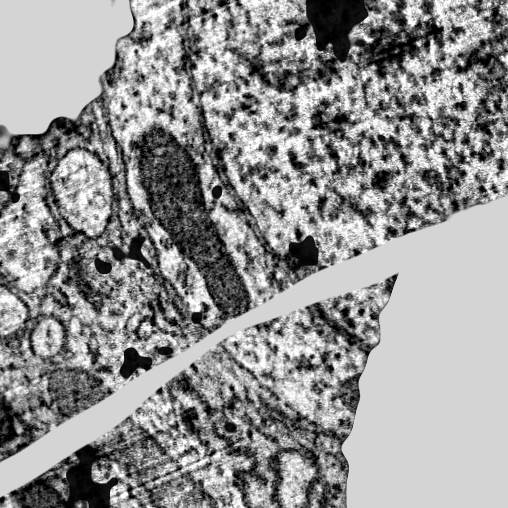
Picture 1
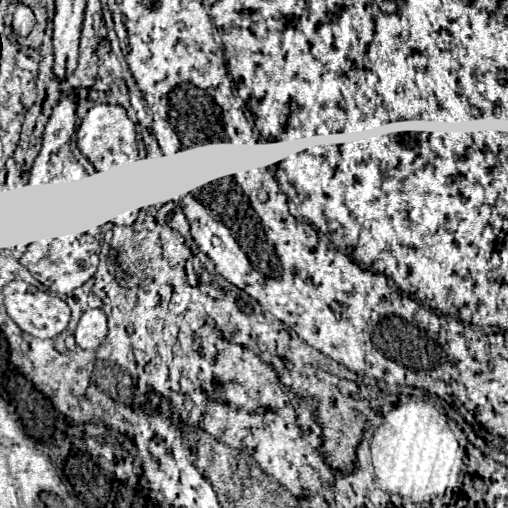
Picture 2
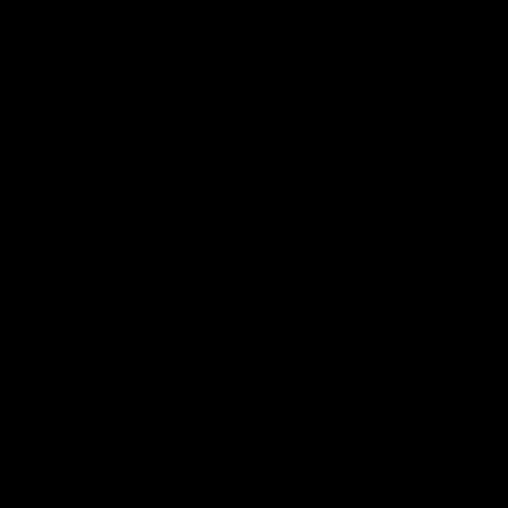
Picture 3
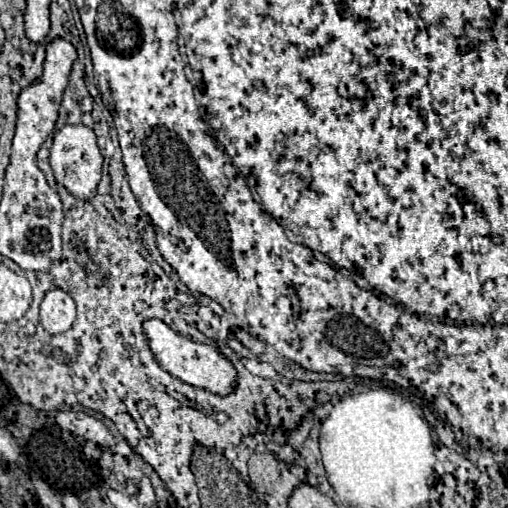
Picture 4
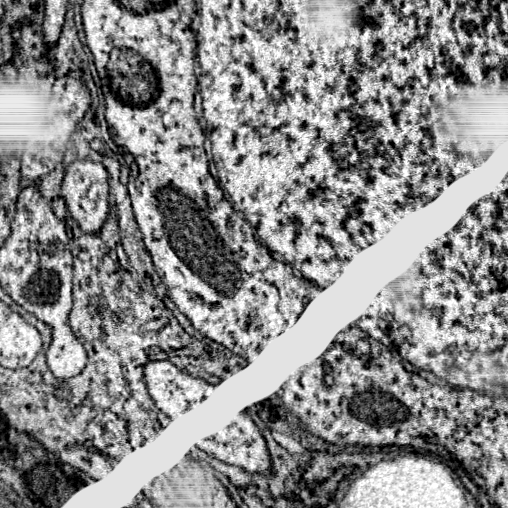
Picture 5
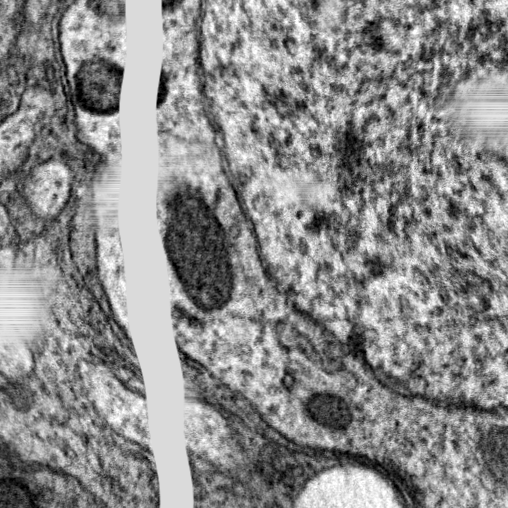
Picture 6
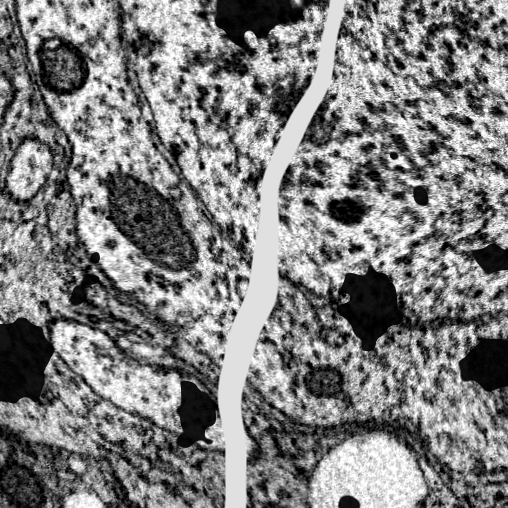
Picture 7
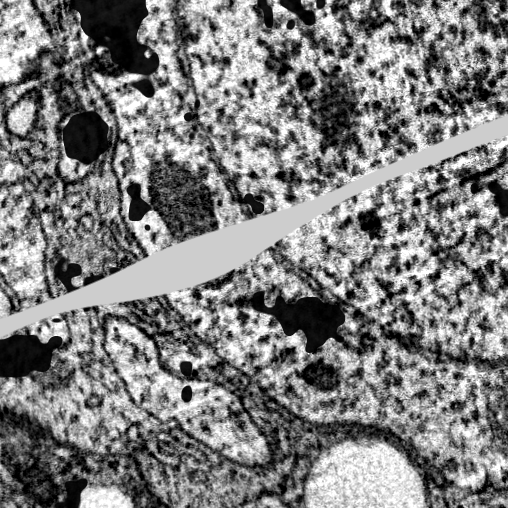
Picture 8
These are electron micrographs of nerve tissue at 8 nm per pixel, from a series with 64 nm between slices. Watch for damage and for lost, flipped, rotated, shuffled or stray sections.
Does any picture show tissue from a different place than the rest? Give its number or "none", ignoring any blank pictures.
none

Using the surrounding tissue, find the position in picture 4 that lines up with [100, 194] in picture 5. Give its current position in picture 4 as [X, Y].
[91, 155]

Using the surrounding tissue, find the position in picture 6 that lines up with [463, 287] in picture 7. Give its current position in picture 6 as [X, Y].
[479, 374]

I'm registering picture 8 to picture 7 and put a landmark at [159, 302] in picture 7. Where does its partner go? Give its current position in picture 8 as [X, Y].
[195, 318]

